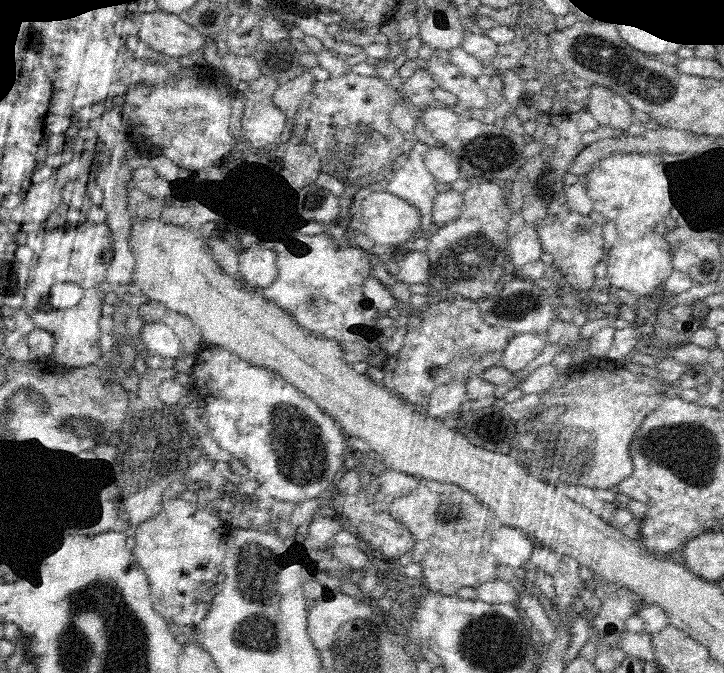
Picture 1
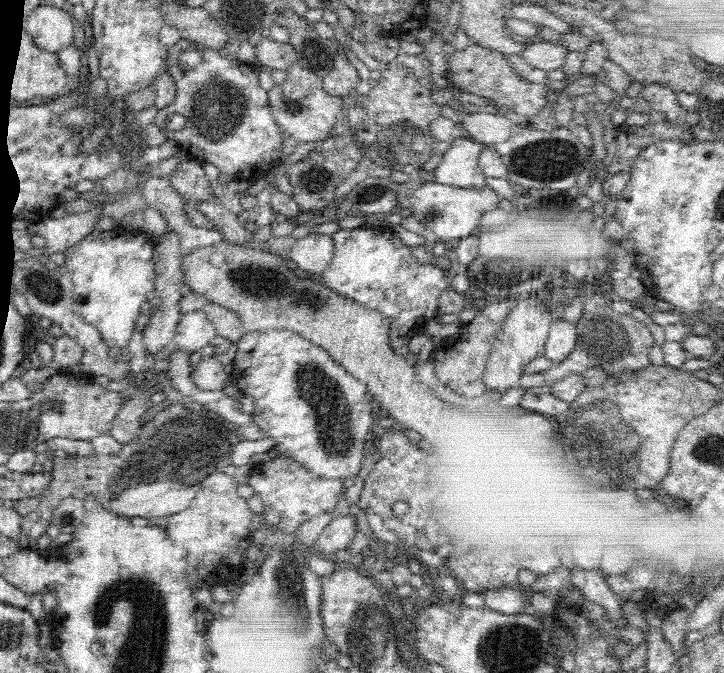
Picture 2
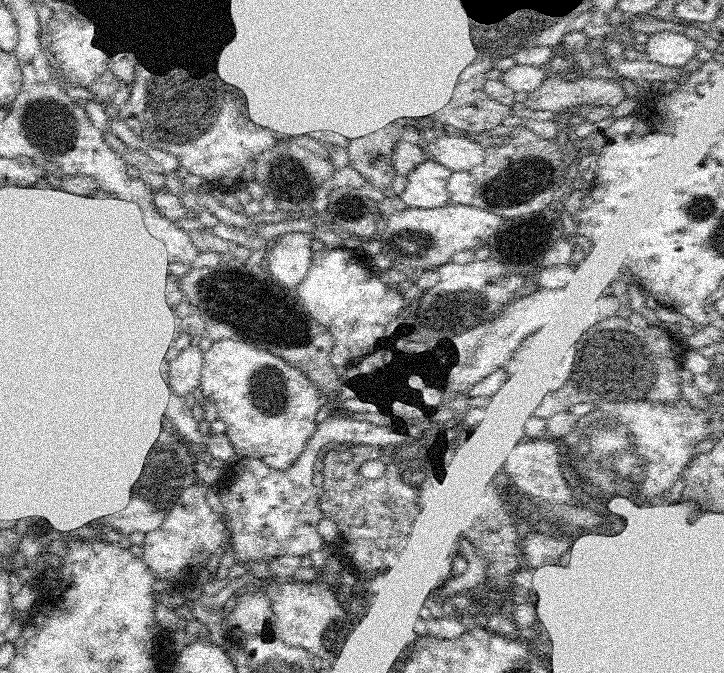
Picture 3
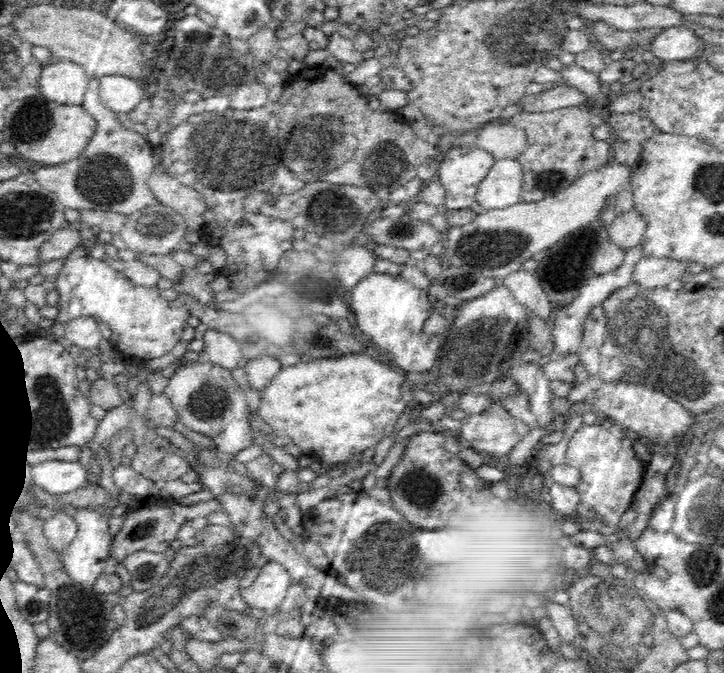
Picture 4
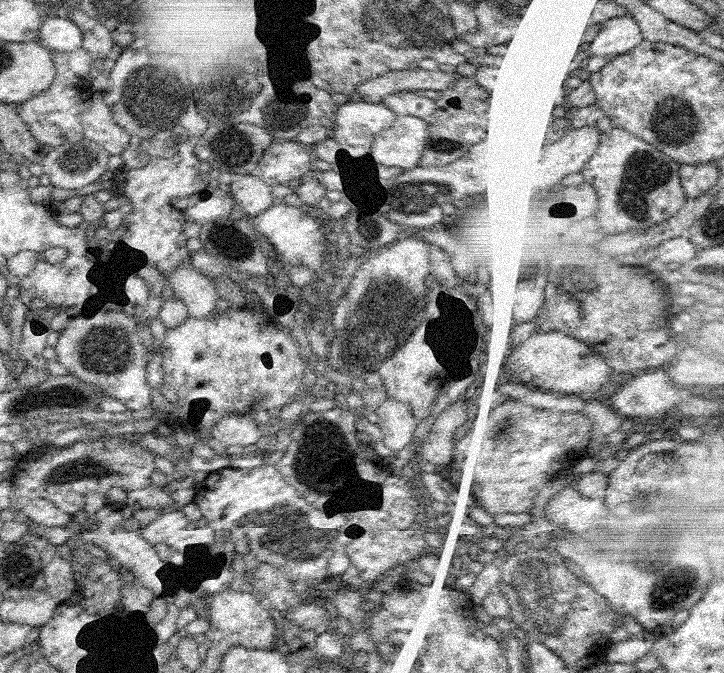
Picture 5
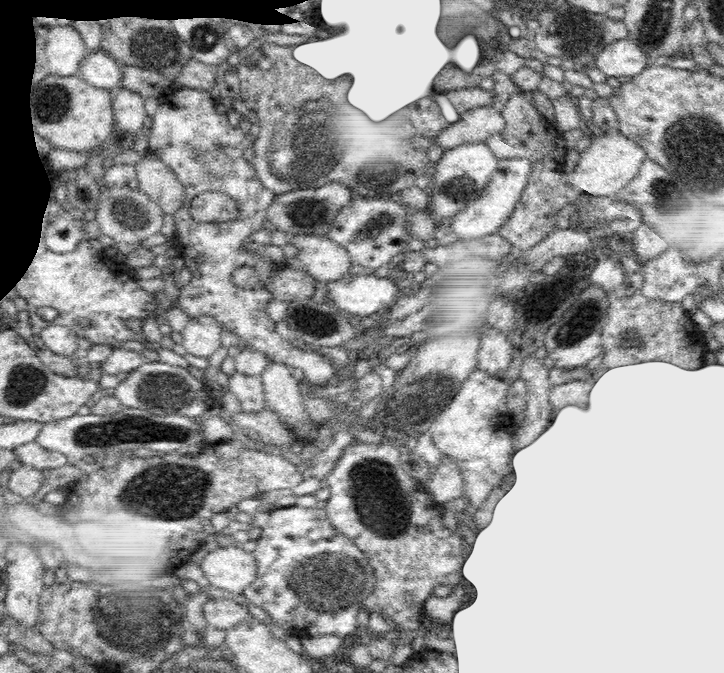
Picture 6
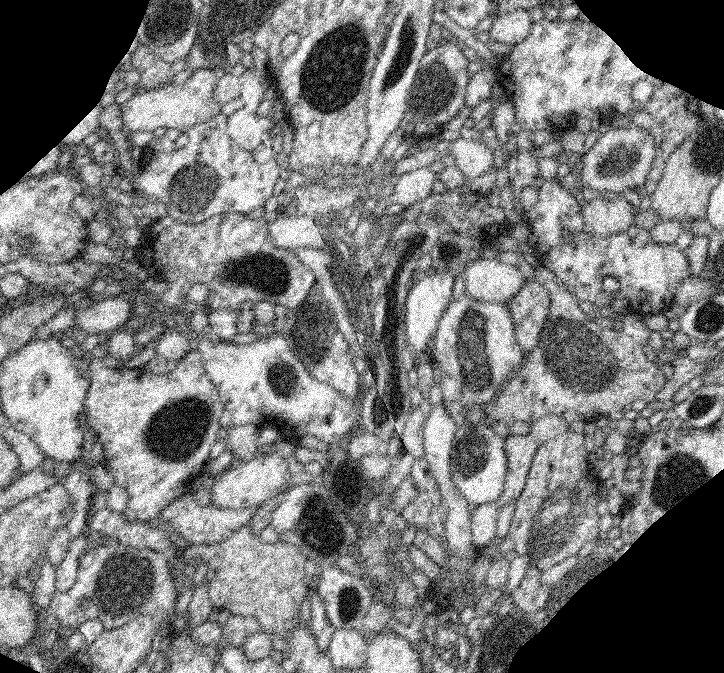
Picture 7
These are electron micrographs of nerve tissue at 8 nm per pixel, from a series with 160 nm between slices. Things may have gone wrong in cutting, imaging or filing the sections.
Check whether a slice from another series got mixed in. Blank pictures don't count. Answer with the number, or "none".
none

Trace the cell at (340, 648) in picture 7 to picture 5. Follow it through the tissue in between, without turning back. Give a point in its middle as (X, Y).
(582, 201)

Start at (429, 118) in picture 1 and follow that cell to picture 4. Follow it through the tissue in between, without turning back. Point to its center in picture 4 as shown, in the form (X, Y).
(505, 142)

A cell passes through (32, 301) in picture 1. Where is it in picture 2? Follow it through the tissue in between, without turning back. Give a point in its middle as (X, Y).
(114, 270)

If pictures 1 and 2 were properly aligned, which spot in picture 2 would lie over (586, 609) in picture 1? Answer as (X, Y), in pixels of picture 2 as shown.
(622, 615)

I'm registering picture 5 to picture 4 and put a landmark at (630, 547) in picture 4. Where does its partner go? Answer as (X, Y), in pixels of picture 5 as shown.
(534, 521)

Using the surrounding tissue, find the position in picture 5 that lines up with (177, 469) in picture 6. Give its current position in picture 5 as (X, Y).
(121, 437)

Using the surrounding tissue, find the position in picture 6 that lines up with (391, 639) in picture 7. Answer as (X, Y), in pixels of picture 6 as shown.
(604, 173)

